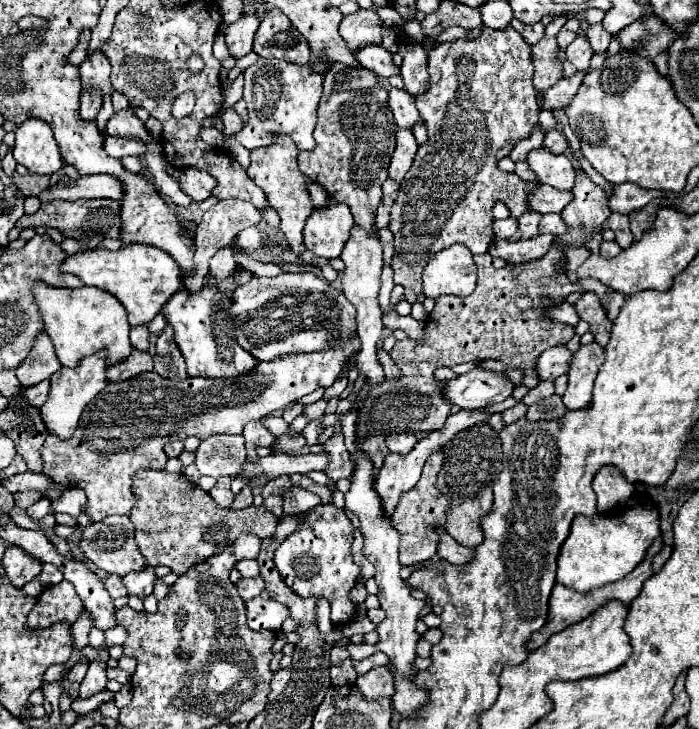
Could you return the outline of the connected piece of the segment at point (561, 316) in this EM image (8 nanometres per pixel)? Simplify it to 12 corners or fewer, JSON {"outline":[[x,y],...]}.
{"outline":[[559,304],[549,310],[557,322],[577,326],[579,314],[573,304]]}

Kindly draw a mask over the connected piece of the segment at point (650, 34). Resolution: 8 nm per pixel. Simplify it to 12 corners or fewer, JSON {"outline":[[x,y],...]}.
{"outline":[[649,16],[619,32],[621,48],[653,60],[675,32]]}

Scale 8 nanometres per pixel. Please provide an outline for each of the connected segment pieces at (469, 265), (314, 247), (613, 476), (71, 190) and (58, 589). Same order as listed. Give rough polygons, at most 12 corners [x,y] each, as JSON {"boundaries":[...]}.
{"boundaries":[[[455,244],[423,270],[429,298],[475,290],[471,252]],[[345,204],[315,210],[303,230],[307,250],[337,258],[353,216]],[[615,466],[595,472],[601,514],[623,508],[635,494]],[[107,174],[71,178],[39,194],[41,202],[123,198],[123,186]],[[71,582],[45,588],[29,628],[73,624],[83,610]]]}

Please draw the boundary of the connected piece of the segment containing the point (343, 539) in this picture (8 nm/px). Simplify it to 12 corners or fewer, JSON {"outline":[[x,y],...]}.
{"outline":[[333,504],[307,512],[275,552],[297,596],[325,596],[347,624],[359,578],[353,524]]}

